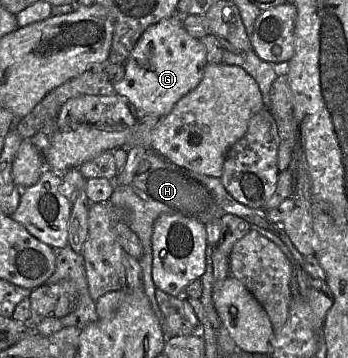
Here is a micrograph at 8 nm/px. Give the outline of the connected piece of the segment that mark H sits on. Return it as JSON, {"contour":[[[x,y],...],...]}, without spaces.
{"contour":[[[149,149],[146,151],[145,158],[150,161],[150,169],[136,175],[129,185],[115,185],[109,201],[119,208],[128,209],[130,212],[128,225],[137,234],[142,244],[139,264],[143,273],[143,290],[160,325],[162,325],[164,315],[155,297],[156,287],[152,277],[152,233],[156,219],[162,214],[173,214],[198,220],[205,225],[212,220],[221,219],[226,212],[218,206],[210,190],[201,181],[190,175],[192,171],[175,165],[160,153],[149,152]]]}

